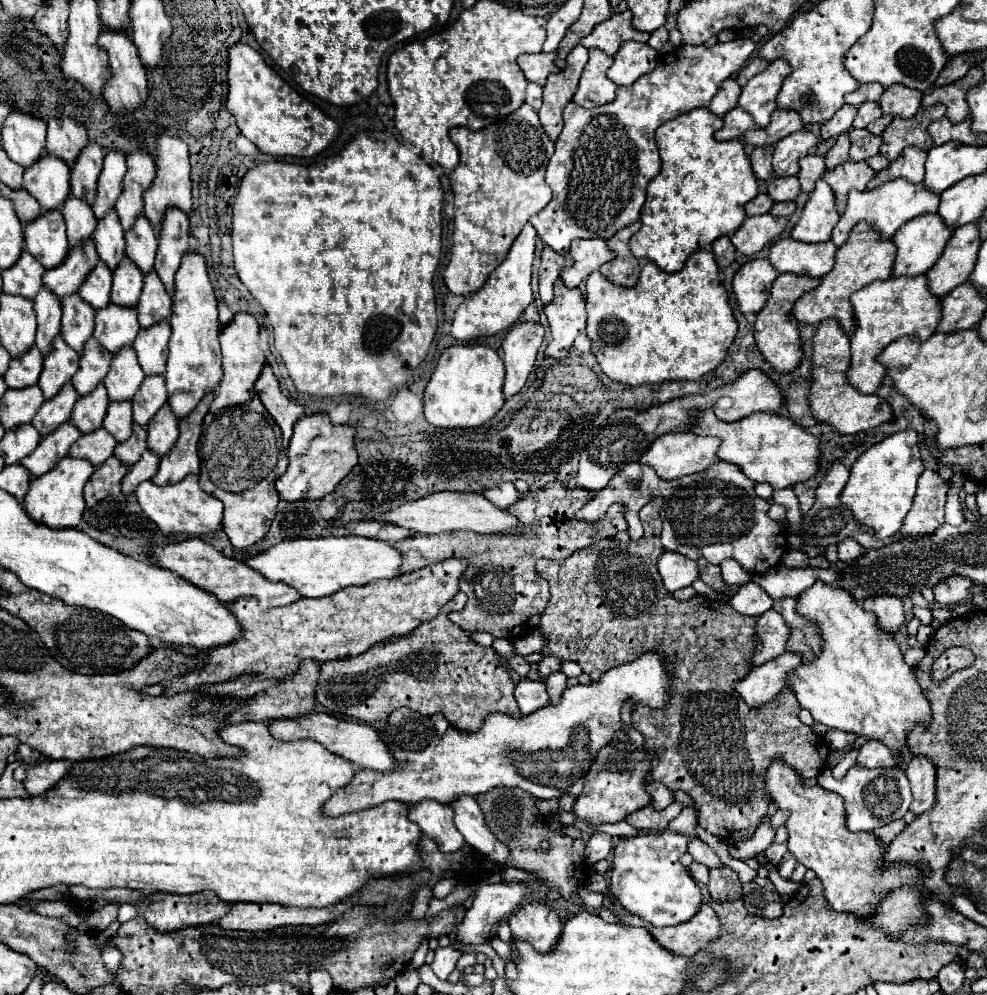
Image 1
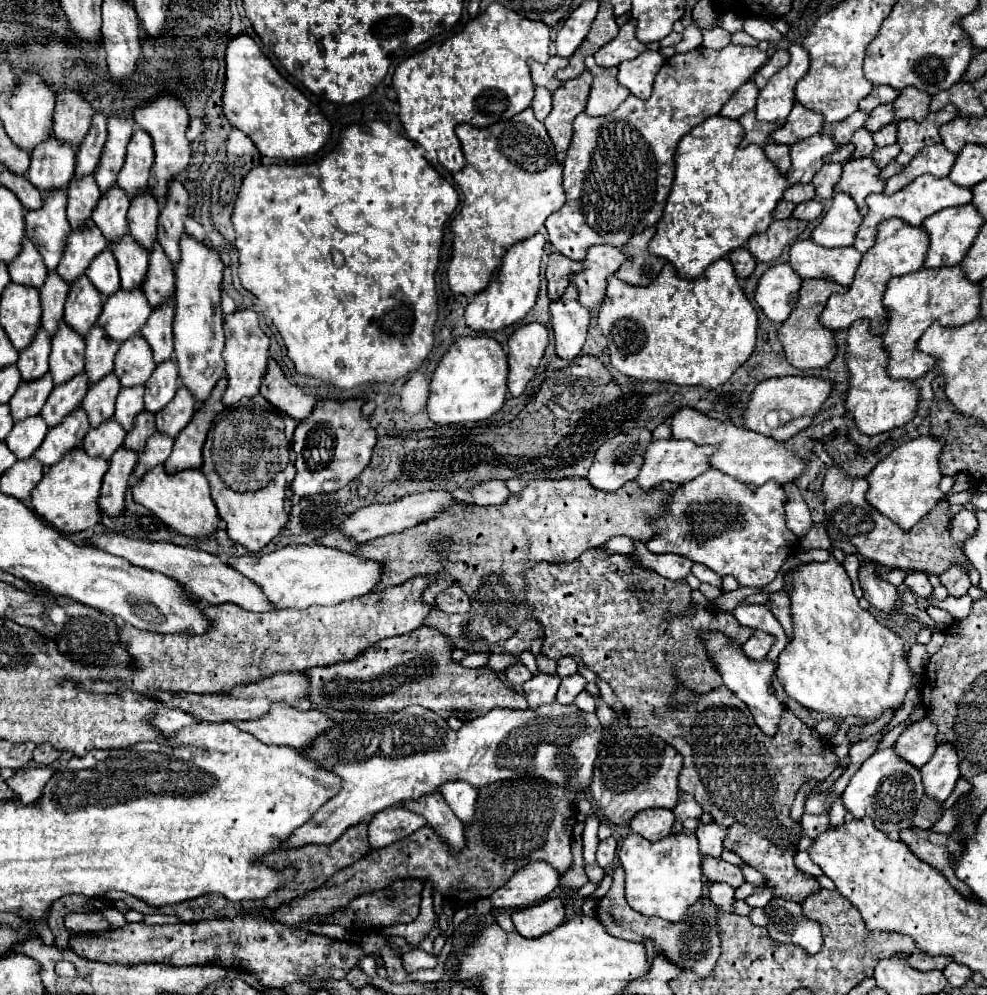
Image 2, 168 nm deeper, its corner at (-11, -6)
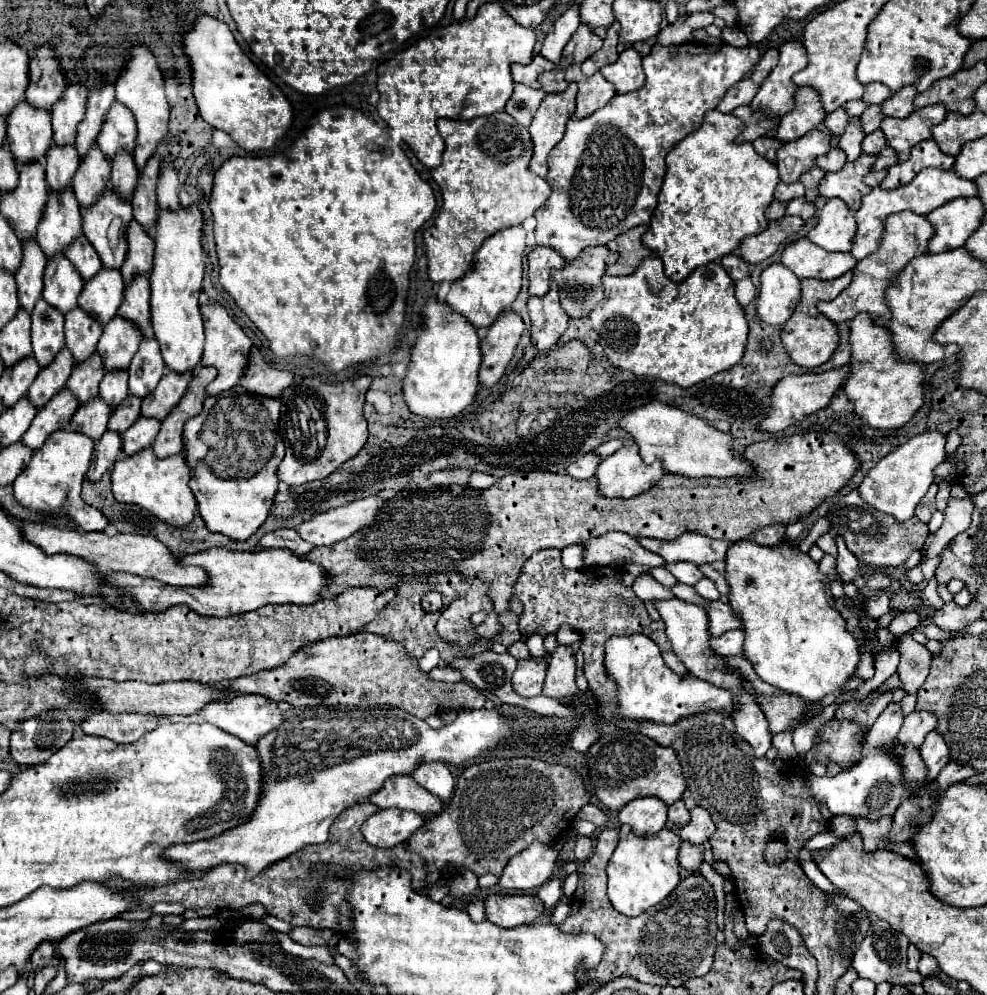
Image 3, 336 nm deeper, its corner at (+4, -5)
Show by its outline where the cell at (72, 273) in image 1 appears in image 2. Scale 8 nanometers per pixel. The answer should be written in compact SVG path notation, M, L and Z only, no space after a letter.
M91 222L87 230L79 230L79 234L71 230L63 248L63 258L57 266L57 274L65 282L77 280L87 270L91 260L107 248L107 244L107 238L103 238L103 232L95 226L95 222Z

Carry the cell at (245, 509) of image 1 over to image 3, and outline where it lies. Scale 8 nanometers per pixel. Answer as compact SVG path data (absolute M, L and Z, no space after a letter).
M202 409L200 415L192 417L184 425L184 457L192 471L190 489L198 501L198 511L210 531L222 533L234 541L246 541L266 521L274 503L274 495L278 491L276 471L284 459L284 443L276 441L276 449L272 449L272 461L268 461L268 465L264 465L256 477L236 477L236 481L224 481L224 477L212 477L212 469L204 465L204 453L208 453L208 445L200 441L200 425L204 425L204 417L208 417L208 409Z

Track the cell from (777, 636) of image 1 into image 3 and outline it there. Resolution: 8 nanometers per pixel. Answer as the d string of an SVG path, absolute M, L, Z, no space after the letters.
M744 629L728 631L712 639L712 649L724 657L744 657Z

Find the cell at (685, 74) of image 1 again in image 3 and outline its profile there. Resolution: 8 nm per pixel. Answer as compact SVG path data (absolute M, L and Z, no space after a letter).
M682 43L672 47L654 45L650 55L642 59L646 71L646 83L636 93L616 95L608 105L594 111L584 119L570 119L562 141L548 155L548 177L552 187L550 199L536 211L536 243L552 247L566 261L578 257L584 247L608 245L616 235L626 233L632 227L646 225L656 209L658 193L664 181L666 153L682 141L688 133L700 127L706 111L716 109L724 93L738 83L760 59L756 45L744 49L718 43Z

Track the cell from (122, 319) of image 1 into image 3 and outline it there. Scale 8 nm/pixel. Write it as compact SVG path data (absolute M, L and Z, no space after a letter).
M102 269L92 281L84 283L86 287L80 293L78 305L100 325L108 325L116 317L118 307L124 299L124 281L118 269Z

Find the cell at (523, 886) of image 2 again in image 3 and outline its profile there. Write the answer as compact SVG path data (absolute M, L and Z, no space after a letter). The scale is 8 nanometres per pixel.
M530 845L528 849L524 849L524 853L518 853L516 857L512 857L512 861L508 861L498 879L498 885L502 889L520 891L544 885L554 871L558 851L560 845L550 845L548 849L544 849L544 845Z

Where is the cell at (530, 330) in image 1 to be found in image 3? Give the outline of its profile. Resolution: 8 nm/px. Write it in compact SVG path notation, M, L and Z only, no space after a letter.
M506 311L502 313L488 331L488 337L482 341L482 365L480 365L480 383L484 387L494 387L504 375L508 363L514 357L518 341L524 331L524 321L520 315Z

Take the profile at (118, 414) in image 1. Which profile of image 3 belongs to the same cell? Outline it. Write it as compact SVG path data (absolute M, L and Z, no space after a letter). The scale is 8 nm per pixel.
M106 373L100 383L100 397L116 409L128 397L128 373Z

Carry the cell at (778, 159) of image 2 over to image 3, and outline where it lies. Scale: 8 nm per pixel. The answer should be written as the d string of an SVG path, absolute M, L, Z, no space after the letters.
M760 137L760 139L756 139L754 143L754 149L756 149L756 153L760 153L762 157L766 157L768 161L776 161L776 149L782 145L780 141L776 141L774 137Z

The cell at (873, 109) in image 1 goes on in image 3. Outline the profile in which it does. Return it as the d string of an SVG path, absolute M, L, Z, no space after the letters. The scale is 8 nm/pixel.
M870 105L870 107L860 115L860 121L862 121L862 129L864 129L864 133L872 133L874 129L878 129L882 119L884 119L884 113L882 113L880 105Z

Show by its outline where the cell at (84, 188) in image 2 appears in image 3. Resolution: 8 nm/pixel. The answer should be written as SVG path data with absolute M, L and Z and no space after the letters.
M52 147L52 153L48 153L46 161L46 181L50 191L66 191L72 187L72 177L76 175L80 165L80 157L76 157L76 147L72 149L56 149Z

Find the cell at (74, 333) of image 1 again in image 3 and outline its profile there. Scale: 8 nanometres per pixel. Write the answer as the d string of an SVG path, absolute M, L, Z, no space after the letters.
M56 257L56 261L48 261L42 297L48 305L56 307L62 313L68 313L78 307L78 297L82 289L84 281L66 257Z

